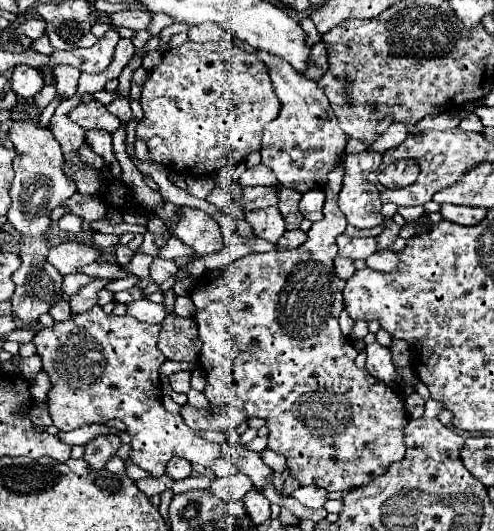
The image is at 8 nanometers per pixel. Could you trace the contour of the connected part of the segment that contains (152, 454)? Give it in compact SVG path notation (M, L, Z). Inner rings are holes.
M93 306L87 312L71 314L69 320L41 328L33 338L37 356L51 380L47 408L53 426L69 432L83 424L99 424L111 418L121 420L131 436L131 460L155 478L163 476L173 456L205 468L219 456L219 444L201 438L179 414L163 408L159 366L165 362L165 356L157 348L159 328L159 324L135 322L127 314L105 314L101 306Z

